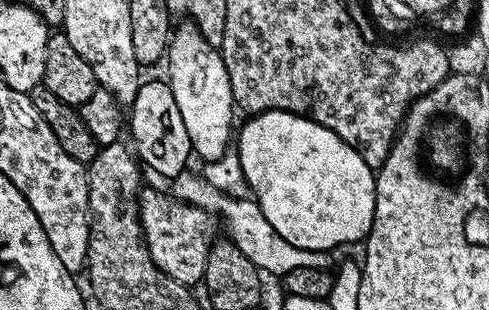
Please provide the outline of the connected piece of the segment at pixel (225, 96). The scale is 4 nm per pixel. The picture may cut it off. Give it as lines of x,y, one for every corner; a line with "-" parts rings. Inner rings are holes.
193,23
184,24
175,26
168,43
166,80
174,91
178,111
182,111
182,123
186,123
193,154
197,158
200,156
201,162
207,163
222,156
234,137
234,102
230,91
230,75
226,75
226,63
220,58
219,48
206,41
198,26

